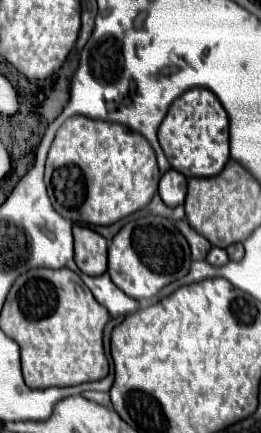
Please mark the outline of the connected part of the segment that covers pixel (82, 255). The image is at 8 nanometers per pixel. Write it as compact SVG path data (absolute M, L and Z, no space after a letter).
M73 225L75 263L87 275L101 275L107 271L107 241L83 225Z

